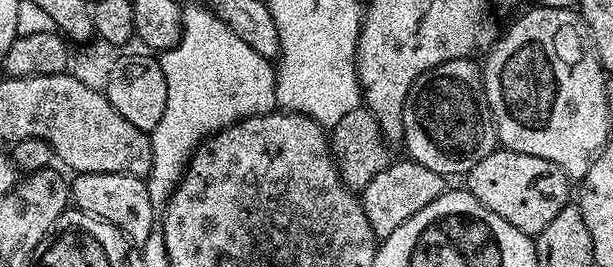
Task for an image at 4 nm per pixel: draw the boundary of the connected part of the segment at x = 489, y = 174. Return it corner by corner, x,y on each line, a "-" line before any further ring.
505,148
491,149
488,156
480,159
464,175
464,186
472,196
476,196
476,200
480,200
480,204
484,204
484,208
488,208
488,212
496,212
496,216
508,220
512,228
520,228
520,232
531,236
537,236
544,228
548,228
549,222
568,205
572,198
571,179
567,178
564,171
556,164
552,164
552,160
544,160
540,156
528,156
524,152

